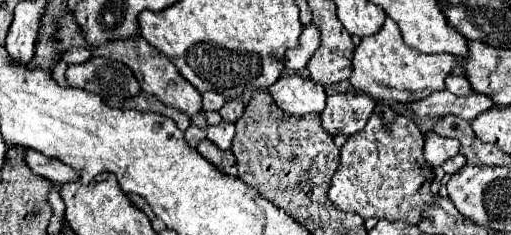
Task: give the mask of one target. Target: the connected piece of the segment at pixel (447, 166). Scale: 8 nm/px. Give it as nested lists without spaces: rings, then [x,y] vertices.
[[[455,155],[455,157],[451,157],[451,159],[447,159],[441,167],[443,167],[443,171],[447,173],[447,175],[453,175],[453,173],[457,173],[463,165],[467,163],[467,159],[465,159],[465,155]]]

